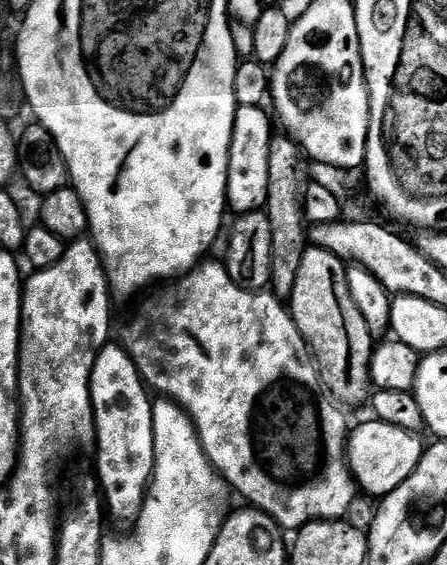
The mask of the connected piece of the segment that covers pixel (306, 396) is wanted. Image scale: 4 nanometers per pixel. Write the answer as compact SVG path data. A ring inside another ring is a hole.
M199 263L189 272L155 287L153 291L146 294L151 296L143 295L138 309L131 314L130 321L122 328L120 347L130 355L143 381L155 393L162 392L158 394L169 398L190 415L190 421L198 431L202 448L210 463L213 464L214 471L229 487L231 484L246 499L243 501L249 502L262 512L267 512L282 530L287 530L286 528L297 530L314 520L341 521L345 517L342 515L353 506L354 492L356 493L356 479L351 471L348 455L348 437L352 431L352 424L346 421L347 409L330 395L330 389L326 386L318 361L314 359L306 339L302 337L296 322L291 318L289 307L275 296L273 291L249 292L247 288L236 286L236 282L232 282L228 274L225 263L206 263Z

